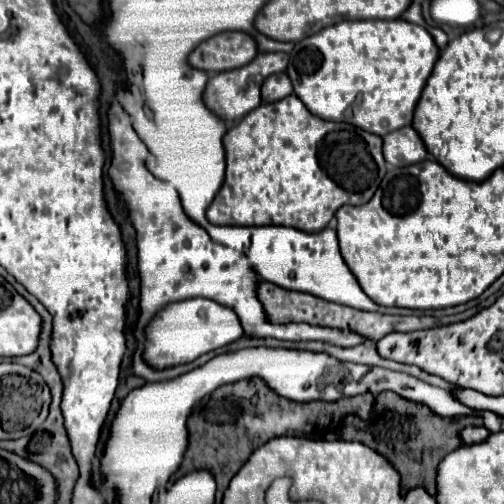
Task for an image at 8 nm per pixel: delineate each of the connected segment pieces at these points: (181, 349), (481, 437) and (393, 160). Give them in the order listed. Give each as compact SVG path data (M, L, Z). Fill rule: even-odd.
M192 298L176 304L168 304L164 312L156 312L152 324L144 328L146 332L146 348L144 362L154 368L172 368L176 364L188 364L198 356L222 348L234 340L238 340L244 332L238 316L232 308L224 308L208 298Z
M464 428L462 432L460 432L460 440L462 440L462 444L476 444L476 442L484 442L486 438L488 438L488 430L486 428Z
M404 126L396 132L390 132L382 140L384 140L384 158L394 166L416 164L426 156L424 142L420 140L420 136L412 126Z

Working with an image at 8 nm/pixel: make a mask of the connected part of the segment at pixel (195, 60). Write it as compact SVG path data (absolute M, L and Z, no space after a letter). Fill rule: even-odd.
M222 32L198 44L188 56L188 64L210 74L242 68L258 54L256 42L244 32Z

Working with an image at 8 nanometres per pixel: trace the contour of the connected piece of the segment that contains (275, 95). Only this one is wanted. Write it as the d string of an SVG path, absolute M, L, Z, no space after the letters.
M274 74L262 84L262 102L276 102L284 96L290 96L292 84L286 74Z

